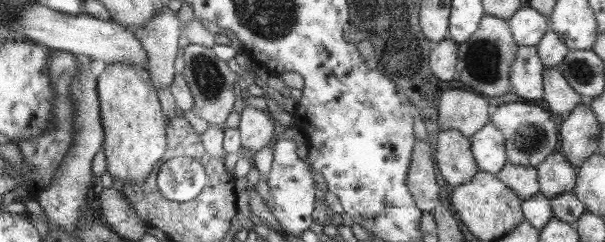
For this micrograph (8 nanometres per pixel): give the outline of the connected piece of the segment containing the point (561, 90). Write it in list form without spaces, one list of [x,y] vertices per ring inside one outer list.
[[[551,66],[544,69],[544,99],[550,112],[561,114],[564,118],[585,100],[573,90],[565,76]]]

